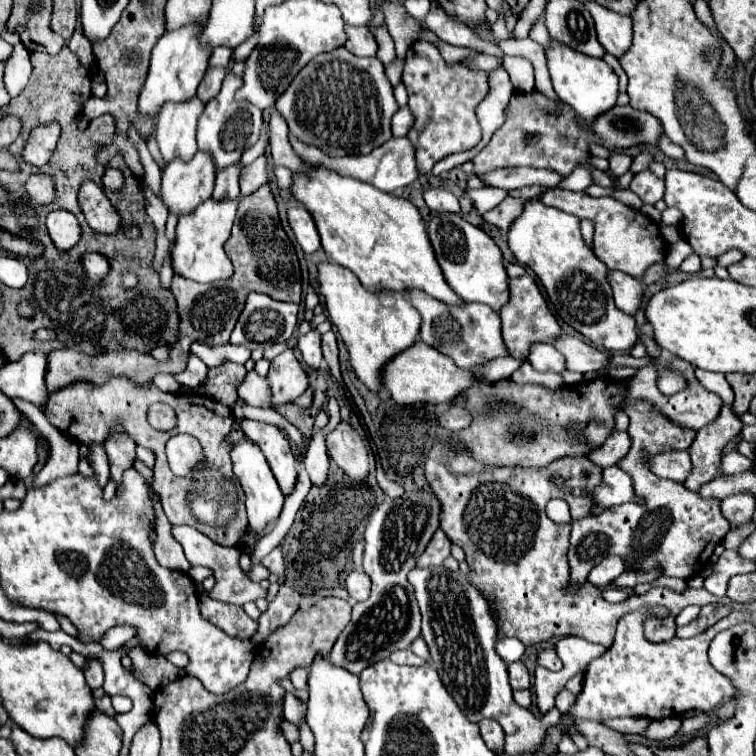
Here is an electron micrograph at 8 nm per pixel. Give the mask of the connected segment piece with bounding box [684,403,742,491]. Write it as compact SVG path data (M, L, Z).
M724 403L722 411L716 421L708 427L698 429L694 443L690 445L688 453L692 459L692 471L684 485L692 491L698 491L700 485L714 481L718 477L716 467L726 443L736 437L742 429L742 421L732 413L732 409Z

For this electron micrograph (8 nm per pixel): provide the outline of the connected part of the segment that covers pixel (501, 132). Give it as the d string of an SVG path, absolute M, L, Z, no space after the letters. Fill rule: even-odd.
M538 89L530 93L514 93L506 107L506 123L492 135L490 143L472 159L476 175L500 167L528 166L550 169L562 177L568 177L576 167L586 167L592 175L594 185L614 189L609 176L590 163L590 145L596 143L612 151L636 145L656 147L662 137L662 123L654 115L648 115L646 111L636 111L630 105L612 107L612 111L606 111L604 115L592 119L592 123L584 119L584 123L580 125L578 119L580 115L576 115L572 107L568 107L562 101L548 99Z

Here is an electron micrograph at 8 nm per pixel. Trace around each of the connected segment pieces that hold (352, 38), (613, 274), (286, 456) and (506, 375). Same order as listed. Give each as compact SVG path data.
M348 27L346 33L348 33L348 41L344 43L344 47L348 51L352 51L354 55L360 55L360 57L376 55L376 41L366 27L352 27L352 29Z
M610 271L608 281L614 291L616 307L628 315L634 315L640 309L644 297L642 283L636 277L630 277L628 273L620 273L620 271Z
M242 421L240 427L254 443L258 443L262 453L266 455L268 465L270 465L282 493L290 495L298 481L296 461L294 461L288 441L282 437L278 427L270 425L270 423L262 423L262 421Z
M504 357L504 359L494 359L490 361L486 367L478 369L476 375L480 375L480 379L492 383L492 381L500 381L500 379L510 379L510 375L520 367L520 359L512 359L512 357Z

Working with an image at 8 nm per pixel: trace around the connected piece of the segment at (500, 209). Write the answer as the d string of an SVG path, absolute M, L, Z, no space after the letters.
M504 199L500 205L496 205L494 209L490 209L486 215L484 215L484 221L490 223L490 225L496 225L498 229L502 231L508 231L508 227L512 225L512 221L520 215L522 211L522 205L524 201L522 199Z

